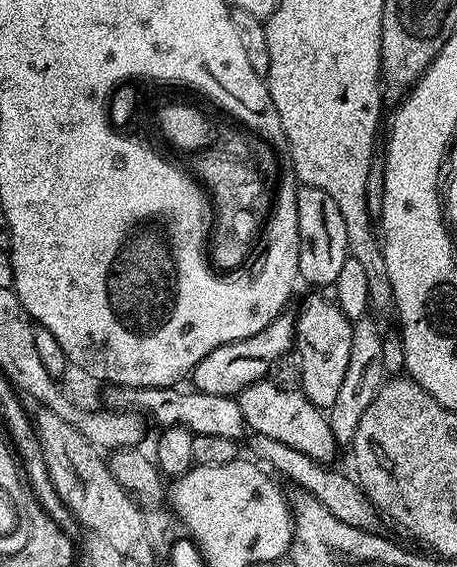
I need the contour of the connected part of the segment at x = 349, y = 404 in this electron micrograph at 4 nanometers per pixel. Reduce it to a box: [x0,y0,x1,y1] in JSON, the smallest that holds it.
[329,314,387,445]

